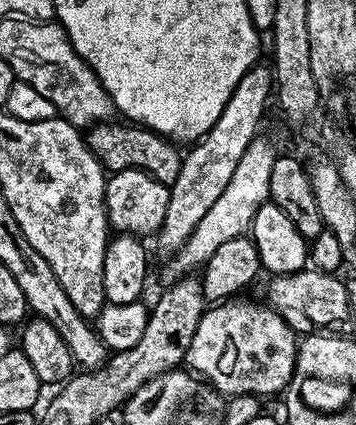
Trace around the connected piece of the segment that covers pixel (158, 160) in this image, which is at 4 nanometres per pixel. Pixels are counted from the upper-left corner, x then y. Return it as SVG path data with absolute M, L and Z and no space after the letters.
M101 123L87 130L88 150L97 157L109 174L121 173L127 169L146 171L158 183L171 186L178 179L178 171L182 171L184 158L181 150L168 138L160 136L153 129L143 128L135 123L112 125Z

